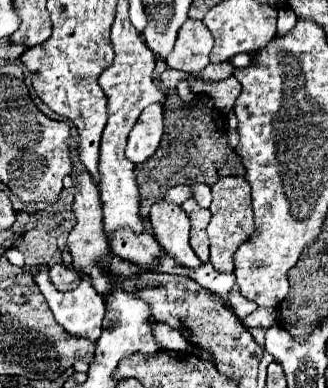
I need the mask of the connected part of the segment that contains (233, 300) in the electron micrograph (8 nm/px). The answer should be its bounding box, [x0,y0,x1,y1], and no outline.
[230,285,258,317]

